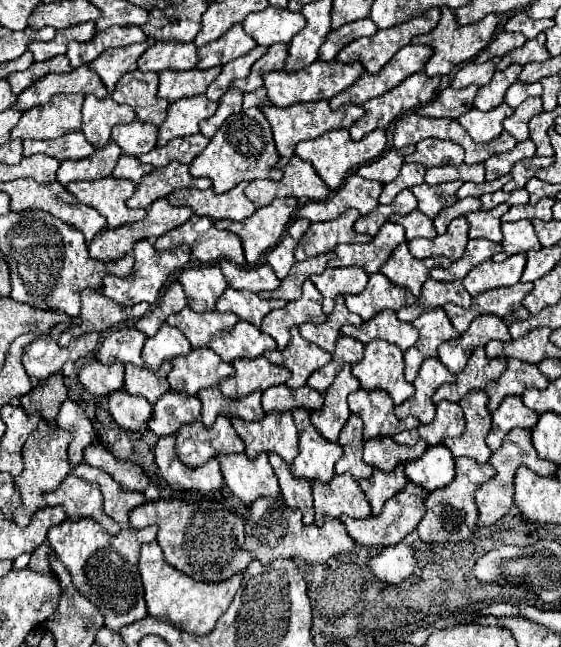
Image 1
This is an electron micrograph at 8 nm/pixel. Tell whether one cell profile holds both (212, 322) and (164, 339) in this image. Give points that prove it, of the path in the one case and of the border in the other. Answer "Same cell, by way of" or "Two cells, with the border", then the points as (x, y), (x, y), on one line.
Two cells, with the border (166, 322), (168, 323), (168, 325), (171, 325), (172, 327), (179, 329), (186, 336), (186, 339), (188, 339), (190, 345), (193, 348)

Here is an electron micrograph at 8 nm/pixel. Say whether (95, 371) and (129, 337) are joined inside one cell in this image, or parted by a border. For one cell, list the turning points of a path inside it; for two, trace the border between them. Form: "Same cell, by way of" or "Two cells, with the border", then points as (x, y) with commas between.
Two cells, with the border (94, 357), (97, 358), (97, 360), (100, 361), (100, 363), (103, 363), (104, 365), (111, 365), (116, 360), (120, 363), (123, 363), (125, 366)

